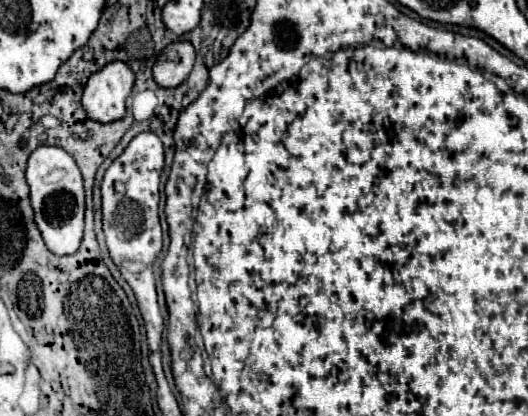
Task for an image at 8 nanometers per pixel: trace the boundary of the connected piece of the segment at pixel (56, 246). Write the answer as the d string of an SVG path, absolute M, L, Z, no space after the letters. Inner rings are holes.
M38 146L28 158L26 180L30 186L30 202L36 224L50 252L68 256L78 252L84 238L84 182L74 158L58 146Z

